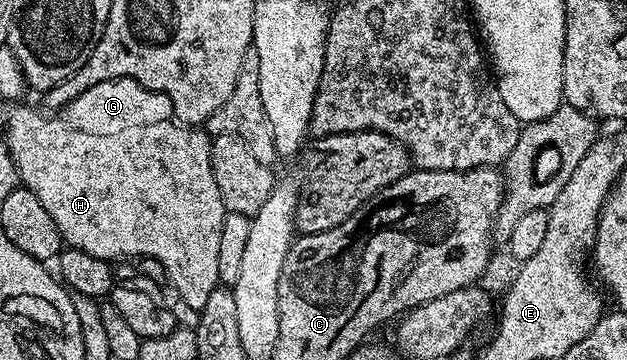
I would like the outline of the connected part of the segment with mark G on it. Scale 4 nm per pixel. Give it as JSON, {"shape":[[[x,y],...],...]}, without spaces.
{"shape":[[[120,77],[100,81],[100,85],[92,85],[92,89],[84,89],[80,97],[65,104],[64,122],[71,131],[88,133],[91,137],[102,137],[112,132],[127,132],[129,129],[145,126],[169,126],[176,120],[172,101],[164,93],[149,91],[135,79]]]}

